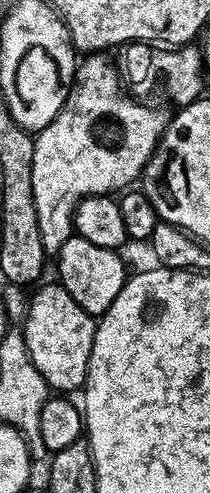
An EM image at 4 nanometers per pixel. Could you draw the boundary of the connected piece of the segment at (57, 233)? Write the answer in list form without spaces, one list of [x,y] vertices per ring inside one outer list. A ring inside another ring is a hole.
[[[91,53],[87,59],[75,68],[75,82],[71,92],[61,105],[61,113],[44,131],[34,136],[33,149],[33,205],[37,205],[37,225],[41,229],[41,245],[48,257],[58,256],[61,245],[73,233],[75,207],[80,199],[90,195],[111,195],[140,178],[143,167],[159,144],[163,130],[167,128],[168,112],[158,111],[155,107],[146,107],[143,103],[134,103],[119,92],[117,67],[107,60],[103,53]]]

